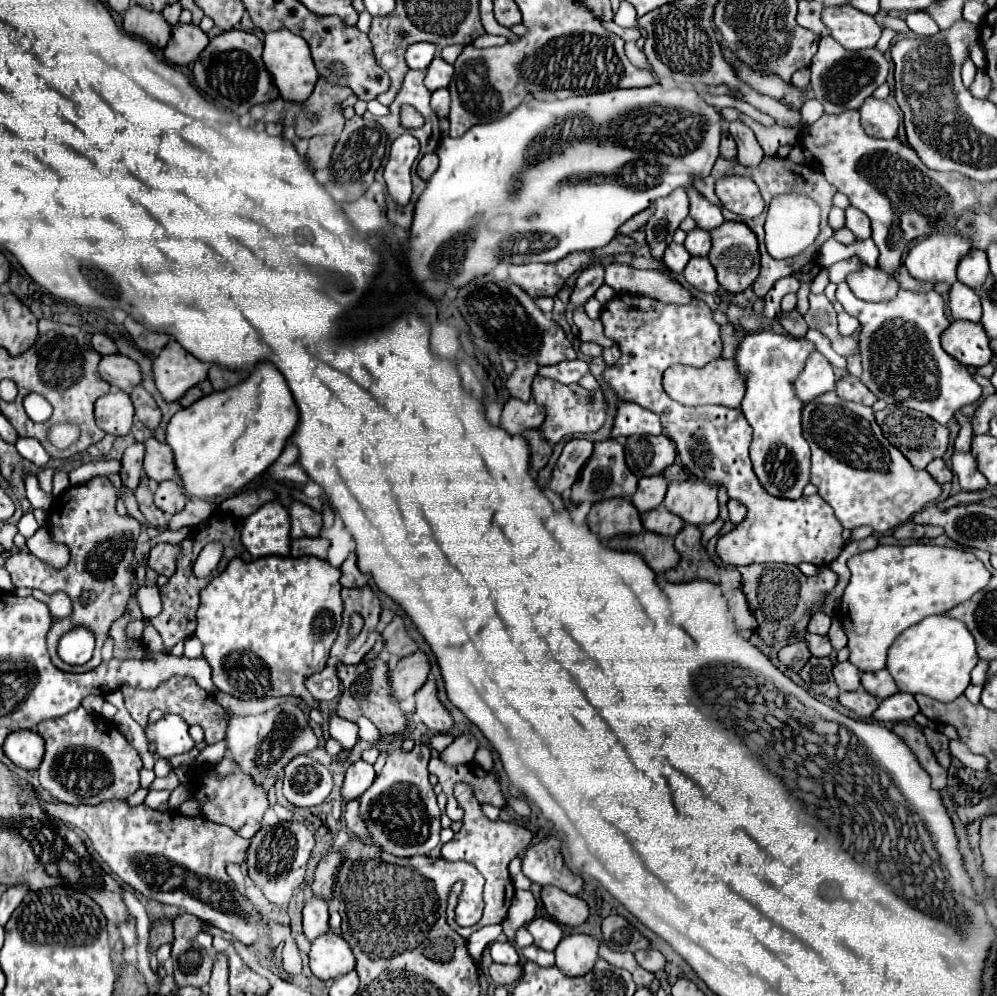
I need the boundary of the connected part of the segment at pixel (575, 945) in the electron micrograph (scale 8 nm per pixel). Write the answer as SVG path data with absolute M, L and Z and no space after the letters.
M583 933L567 935L555 949L557 967L569 977L587 975L599 959L599 939Z

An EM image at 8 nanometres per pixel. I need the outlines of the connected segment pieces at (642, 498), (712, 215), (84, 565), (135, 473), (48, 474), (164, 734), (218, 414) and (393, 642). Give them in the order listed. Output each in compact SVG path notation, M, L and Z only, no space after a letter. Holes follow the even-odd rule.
M663 475L653 477L641 477L639 487L633 495L633 505L639 509L639 513L645 513L647 509L655 509L663 503L667 493L667 481L663 481Z
M687 187L687 195L689 195L689 201L691 201L691 209L689 209L689 215L695 219L697 227L701 229L715 229L723 223L723 215L721 215L721 209L713 203L709 203L701 193L697 193L693 187Z
M95 477L83 485L75 485L75 487L69 487L65 489L59 497L53 499L53 507L49 511L49 531L51 531L51 541L53 543L63 543L69 547L71 551L71 559L69 563L65 565L65 569L55 569L51 567L49 563L37 559L35 555L29 555L27 551L19 551L15 555L9 555L7 561L5 561L5 569L9 571L11 575L11 581L15 587L29 587L29 589L41 589L43 593L47 595L53 595L53 593L67 593L69 599L71 599L71 605L73 605L73 613L65 619L55 619L53 617L53 623L51 623L51 629L47 633L47 651L51 655L51 661L55 667L63 669L63 671L71 671L71 673L85 673L89 669L95 669L99 663L101 663L101 649L105 645L105 639L109 635L109 627L111 623L123 613L125 605L127 605L127 597L131 597L131 577L133 577L133 569L131 569L131 563L133 563L133 553L135 553L135 547L137 547L137 539L139 539L139 533L141 533L141 525L133 519L133 517L121 517L117 515L115 511L115 501L117 501L117 495L115 495L115 489L113 485L107 481L107 477ZM75 625L85 625L89 627L93 633L95 633L95 655L89 663L85 665L67 665L63 663L59 657L57 657L57 643L59 643L59 637L69 631L71 627Z
M135 443L123 453L121 459L121 479L131 493L135 493L139 487L141 465L143 465L143 443Z
M43 469L43 471L39 471L39 475L37 475L37 479L39 479L39 487L41 487L41 491L43 493L47 493L47 495L51 495L51 477L53 477L53 469Z
M165 715L163 719L145 725L147 745L155 747L159 757L173 757L179 753L187 753L195 743L189 735L189 725L179 719L179 715Z
M259 365L253 369L249 379L239 383L237 387L225 391L213 391L211 395L201 397L187 409L177 411L167 425L167 445L173 449L173 461L179 475L179 485L187 501L193 499L217 499L225 493L225 499L237 495L245 485L249 485L255 477L259 477L265 469L269 469L277 457L283 453L289 435L295 431L299 421L299 411L289 395L287 383L283 375L273 365Z
M395 617L383 631L381 631L381 639L387 647L389 655L395 657L407 657L413 655L417 651L417 645L407 637L405 627L403 627L403 619Z

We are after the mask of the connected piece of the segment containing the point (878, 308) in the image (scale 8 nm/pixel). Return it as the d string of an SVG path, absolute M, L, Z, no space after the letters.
M843 283L837 287L837 299L845 299L845 305L861 305L861 381L879 399L907 405L947 425L957 409L981 397L981 387L967 367L945 353L939 343L949 321L945 317L945 301L935 289L927 293L899 289L897 297L887 303L867 303L853 295L843 297Z

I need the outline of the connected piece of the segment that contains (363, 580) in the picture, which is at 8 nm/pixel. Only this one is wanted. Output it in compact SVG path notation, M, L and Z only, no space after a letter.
M351 553L343 565L341 565L341 587L349 587L349 589L355 589L355 587L363 587L369 583L369 577L363 575L359 569L357 569L357 561L355 561L355 553Z

